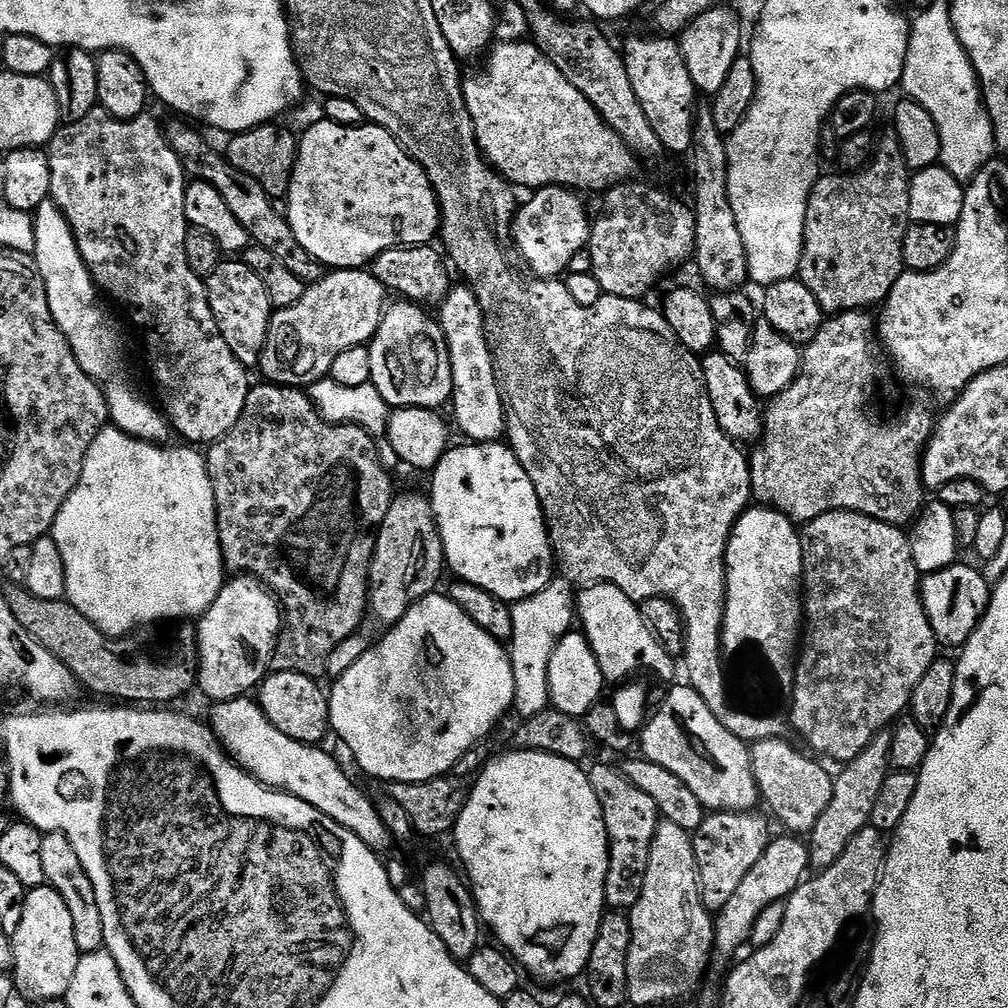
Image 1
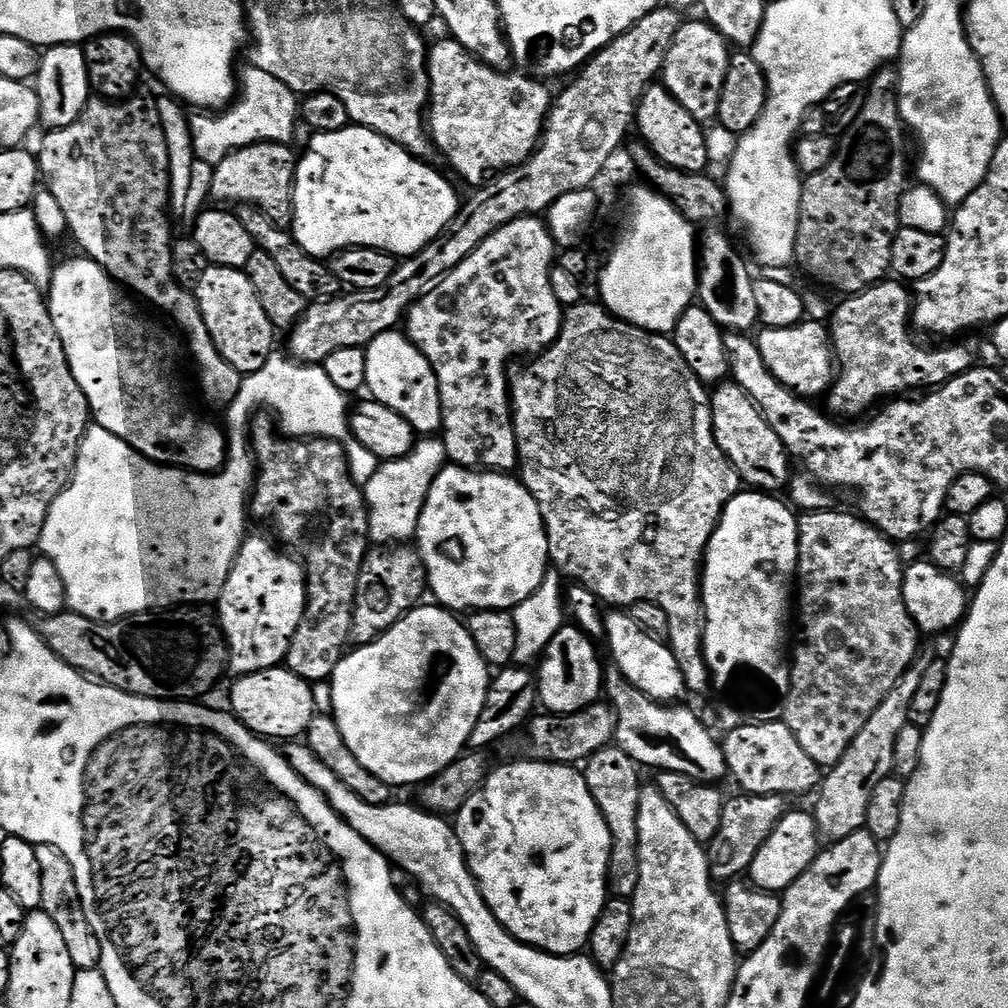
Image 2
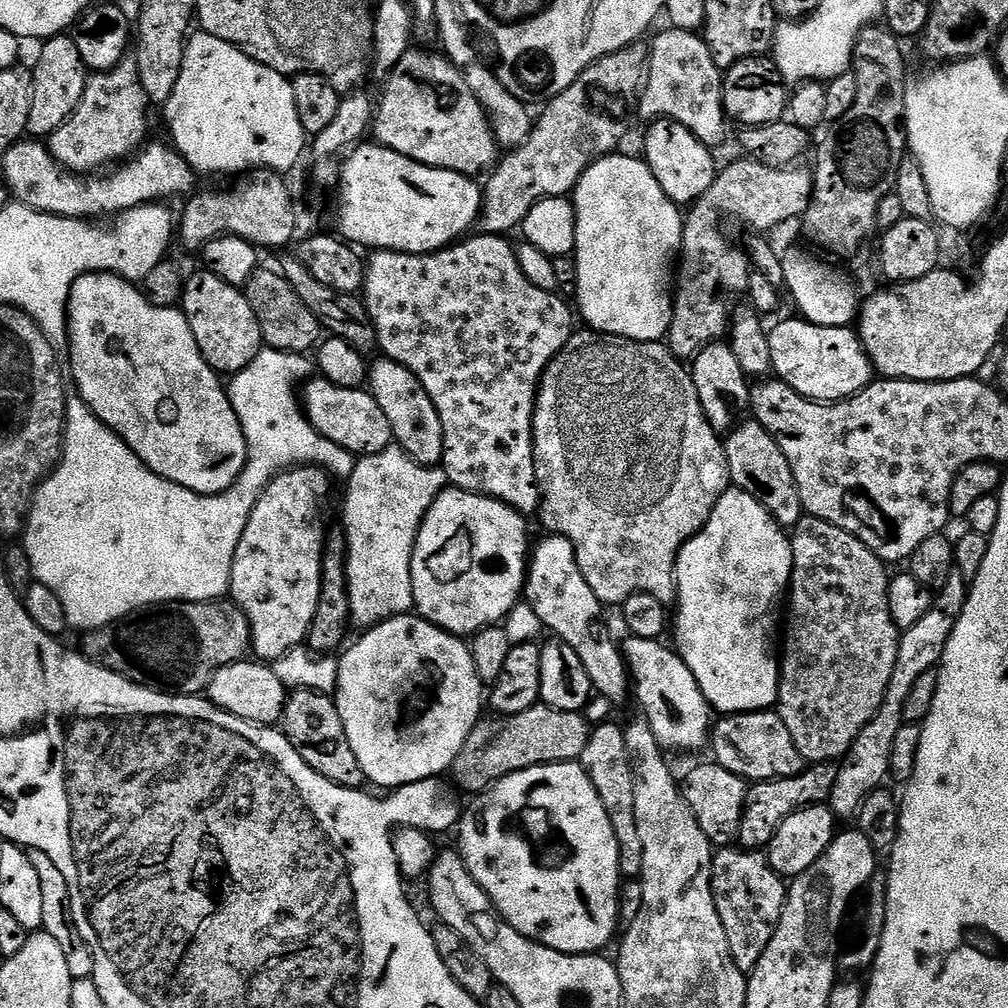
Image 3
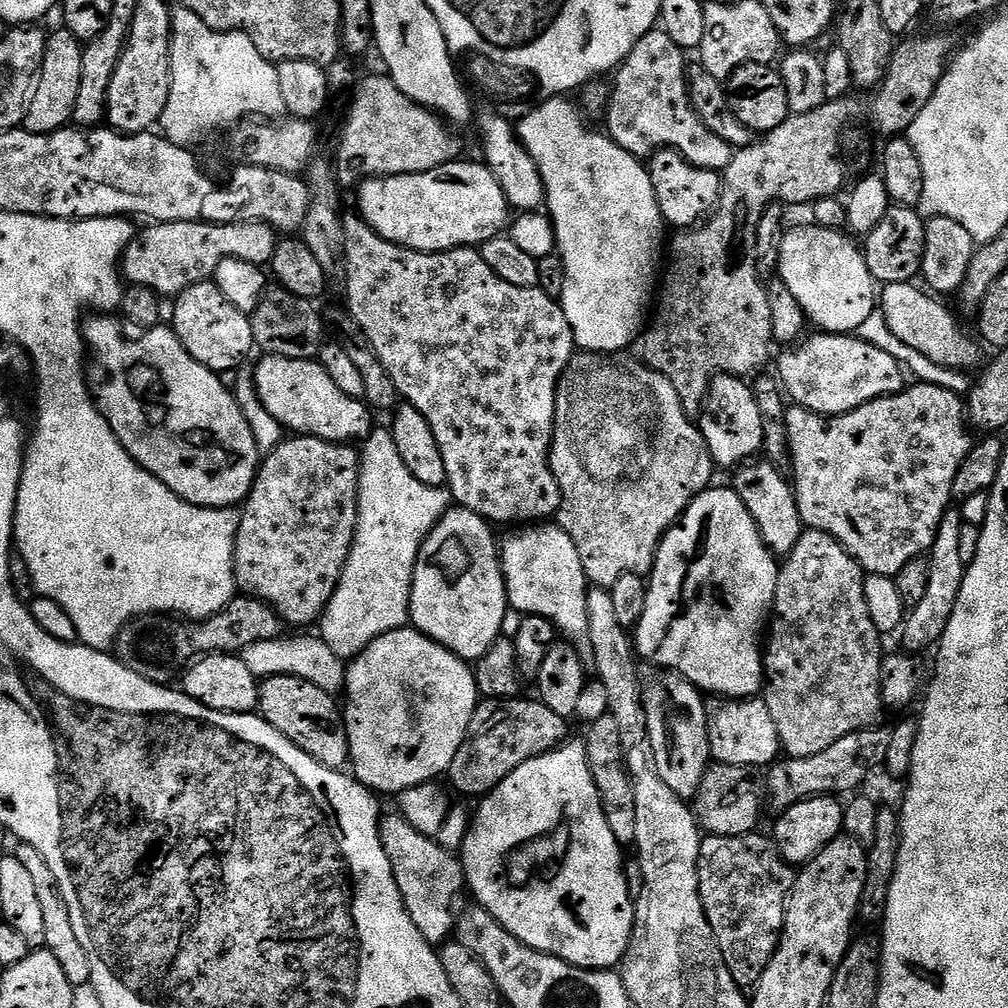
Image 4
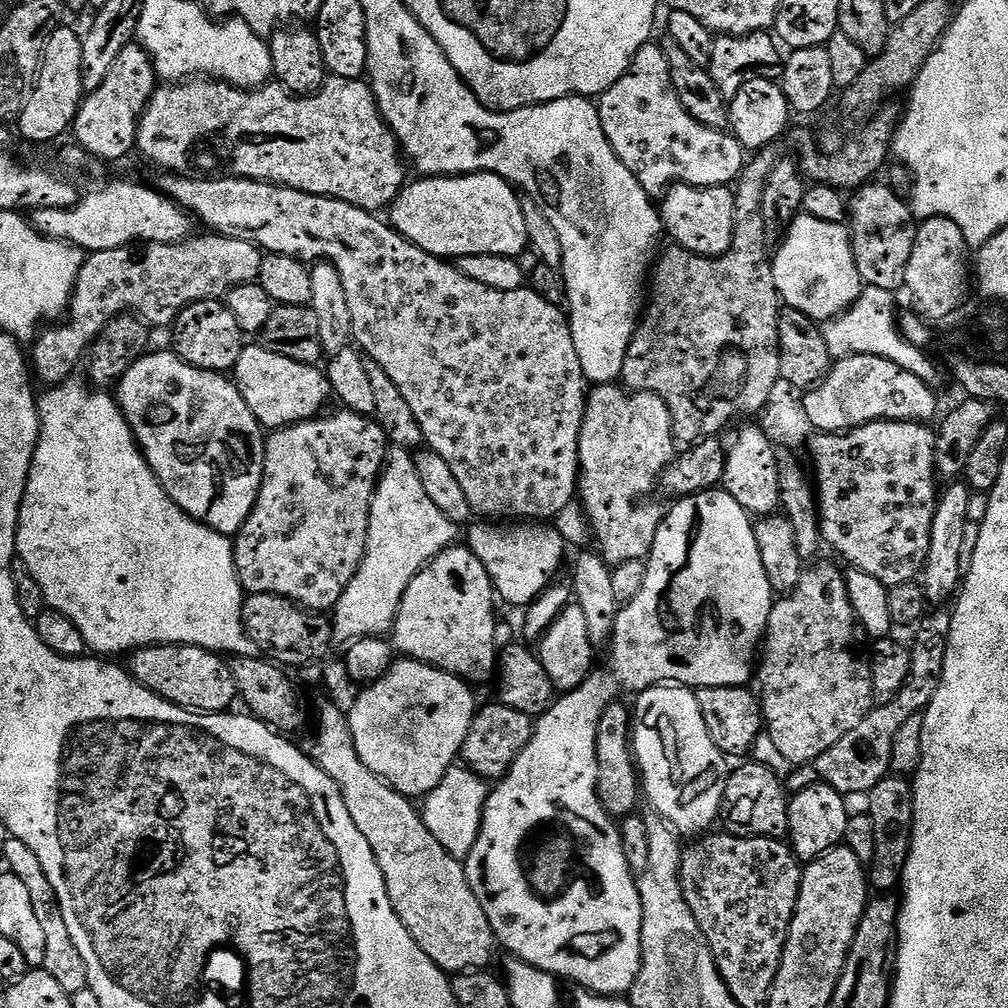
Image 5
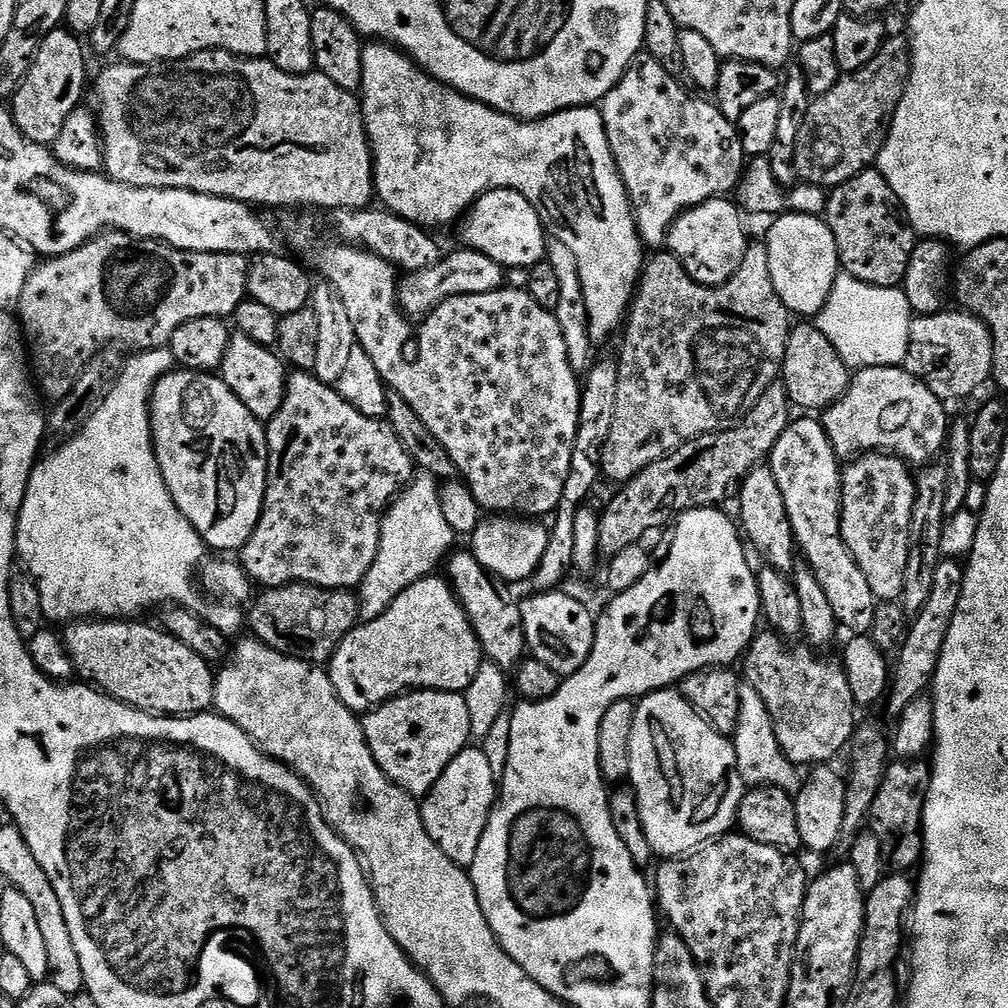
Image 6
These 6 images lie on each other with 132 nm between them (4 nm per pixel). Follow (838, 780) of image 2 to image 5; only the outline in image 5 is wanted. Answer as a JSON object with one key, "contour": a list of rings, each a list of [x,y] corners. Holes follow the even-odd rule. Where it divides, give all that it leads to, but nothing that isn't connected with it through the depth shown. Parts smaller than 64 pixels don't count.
{"contour":[[[952,482],[948,488],[939,493],[936,502],[934,522],[930,526],[930,550],[926,554],[926,562],[922,573],[924,593],[929,605],[944,606],[959,593],[962,587],[962,577],[965,575],[960,565],[959,557],[966,531],[967,511],[972,496],[972,489],[964,482]]]}

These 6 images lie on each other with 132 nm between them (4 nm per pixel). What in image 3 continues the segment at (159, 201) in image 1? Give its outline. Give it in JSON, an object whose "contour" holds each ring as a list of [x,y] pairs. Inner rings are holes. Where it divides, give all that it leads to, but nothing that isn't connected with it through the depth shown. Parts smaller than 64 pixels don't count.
{"contour":[[[126,55],[122,58],[122,62],[118,62],[118,66],[114,66],[114,70],[89,75],[86,90],[82,90],[82,102],[78,102],[74,114],[70,114],[68,121],[47,137],[48,151],[63,168],[77,174],[96,174],[109,166],[119,165],[145,147],[149,139],[148,111],[150,111],[148,95],[142,90],[135,55]]]}

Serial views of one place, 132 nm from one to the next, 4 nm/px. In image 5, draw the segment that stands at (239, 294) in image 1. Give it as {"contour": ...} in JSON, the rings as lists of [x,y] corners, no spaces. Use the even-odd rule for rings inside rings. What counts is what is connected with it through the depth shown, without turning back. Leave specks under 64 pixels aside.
{"contour":[[[223,299],[203,300],[186,306],[176,315],[175,324],[171,325],[172,348],[187,364],[198,370],[228,374],[235,369],[238,358],[242,358],[242,350],[246,346],[246,333],[238,326],[238,318],[230,314],[227,303]]]}

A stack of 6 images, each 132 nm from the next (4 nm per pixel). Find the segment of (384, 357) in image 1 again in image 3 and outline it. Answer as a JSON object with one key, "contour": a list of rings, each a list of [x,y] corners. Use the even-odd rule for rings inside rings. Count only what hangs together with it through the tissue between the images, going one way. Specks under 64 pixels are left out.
{"contour":[[[387,358],[371,365],[368,384],[372,397],[382,406],[392,427],[392,439],[407,456],[427,468],[435,468],[444,458],[442,418],[422,382],[406,366]]]}

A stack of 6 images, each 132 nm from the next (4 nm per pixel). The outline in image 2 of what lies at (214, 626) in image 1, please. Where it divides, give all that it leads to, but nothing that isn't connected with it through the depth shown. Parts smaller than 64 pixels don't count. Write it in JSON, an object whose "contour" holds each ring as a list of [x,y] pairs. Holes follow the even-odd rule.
{"contour":[[[252,535],[245,539],[218,597],[218,619],[228,643],[228,672],[233,677],[281,667],[308,605],[304,565],[269,540]]]}

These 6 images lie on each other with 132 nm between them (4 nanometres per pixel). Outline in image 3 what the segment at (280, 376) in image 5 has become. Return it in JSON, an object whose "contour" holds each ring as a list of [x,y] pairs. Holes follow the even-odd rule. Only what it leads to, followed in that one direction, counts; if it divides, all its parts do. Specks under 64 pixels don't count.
{"contour":[[[312,378],[303,385],[302,407],[308,421],[330,442],[342,446],[353,456],[369,456],[393,447],[392,427],[382,406],[364,388],[343,388],[323,378]]]}

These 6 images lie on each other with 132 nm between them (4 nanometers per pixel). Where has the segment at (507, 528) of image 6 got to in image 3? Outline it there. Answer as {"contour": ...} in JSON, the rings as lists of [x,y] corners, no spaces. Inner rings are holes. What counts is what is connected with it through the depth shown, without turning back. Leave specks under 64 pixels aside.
{"contour":[[[548,534],[545,537],[537,548],[535,545],[531,549],[523,599],[530,606],[534,606],[545,629],[549,633],[552,631],[551,635],[555,639],[566,642],[566,646],[571,646],[574,654],[578,654],[578,658],[582,658],[582,666],[586,666],[586,674],[590,674],[590,682],[595,695],[597,697],[605,696],[612,704],[624,704],[630,700],[630,676],[626,671],[621,649],[612,641],[612,636],[608,633],[607,626],[604,625],[605,605],[601,604],[600,599],[594,594],[594,590],[590,590],[590,582],[586,582],[586,578],[582,578],[582,570],[576,561],[572,543],[564,536]]]}

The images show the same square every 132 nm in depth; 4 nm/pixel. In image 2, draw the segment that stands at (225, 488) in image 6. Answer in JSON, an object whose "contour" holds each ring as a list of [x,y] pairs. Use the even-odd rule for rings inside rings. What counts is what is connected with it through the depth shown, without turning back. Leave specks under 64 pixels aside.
{"contour":[[[87,258],[64,260],[52,269],[52,282],[47,285],[46,299],[54,330],[62,338],[70,370],[86,394],[91,419],[102,430],[110,430],[118,438],[125,440],[136,452],[141,452],[147,460],[174,468],[187,469],[190,472],[221,471],[230,452],[230,444],[224,440],[224,432],[207,424],[204,420],[195,420],[188,416],[188,408],[180,401],[180,392],[172,381],[172,372],[160,361],[160,344],[152,332],[144,328],[128,328],[124,332],[124,315],[128,304],[121,285],[98,266],[98,262]]]}

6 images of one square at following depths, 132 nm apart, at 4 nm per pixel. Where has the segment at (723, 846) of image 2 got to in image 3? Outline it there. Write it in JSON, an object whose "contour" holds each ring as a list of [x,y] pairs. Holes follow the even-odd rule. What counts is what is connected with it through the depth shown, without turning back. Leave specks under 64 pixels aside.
{"contour":[[[835,763],[814,764],[805,767],[804,771],[794,774],[790,778],[762,780],[753,783],[746,794],[746,802],[742,810],[742,822],[738,837],[739,847],[753,850],[767,849],[778,826],[782,826],[782,822],[786,822],[786,818],[790,814],[794,814],[800,808],[808,808],[811,804],[825,803],[829,794],[834,790],[836,769]]]}

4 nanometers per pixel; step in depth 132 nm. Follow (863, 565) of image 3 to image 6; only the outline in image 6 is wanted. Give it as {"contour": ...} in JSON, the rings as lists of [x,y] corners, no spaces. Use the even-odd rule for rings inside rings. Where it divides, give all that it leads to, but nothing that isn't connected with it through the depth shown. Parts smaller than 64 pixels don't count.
{"contour":[[[771,630],[757,631],[752,645],[742,657],[744,664],[743,679],[758,690],[769,710],[770,718],[773,720],[774,734],[777,735],[778,746],[784,752],[786,758],[797,766],[824,766],[839,754],[840,751],[849,747],[852,733],[858,727],[856,712],[858,706],[854,702],[854,694],[850,694],[850,682],[844,673],[843,663],[832,660],[823,660],[815,656],[813,649],[808,646],[804,648],[791,648],[789,641]]]}

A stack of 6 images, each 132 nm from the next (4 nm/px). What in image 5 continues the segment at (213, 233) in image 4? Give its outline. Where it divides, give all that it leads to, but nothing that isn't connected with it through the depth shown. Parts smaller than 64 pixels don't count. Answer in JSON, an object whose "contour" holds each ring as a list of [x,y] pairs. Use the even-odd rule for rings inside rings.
{"contour":[[[193,234],[177,244],[129,246],[91,253],[76,279],[66,319],[45,327],[31,345],[30,364],[35,379],[39,383],[41,380],[44,386],[73,379],[75,372],[72,371],[83,356],[85,359],[100,331],[115,316],[135,314],[145,324],[159,330],[175,324],[176,315],[194,302],[218,300],[238,286],[259,281],[265,255],[261,249],[238,238],[204,235],[208,236]]]}

